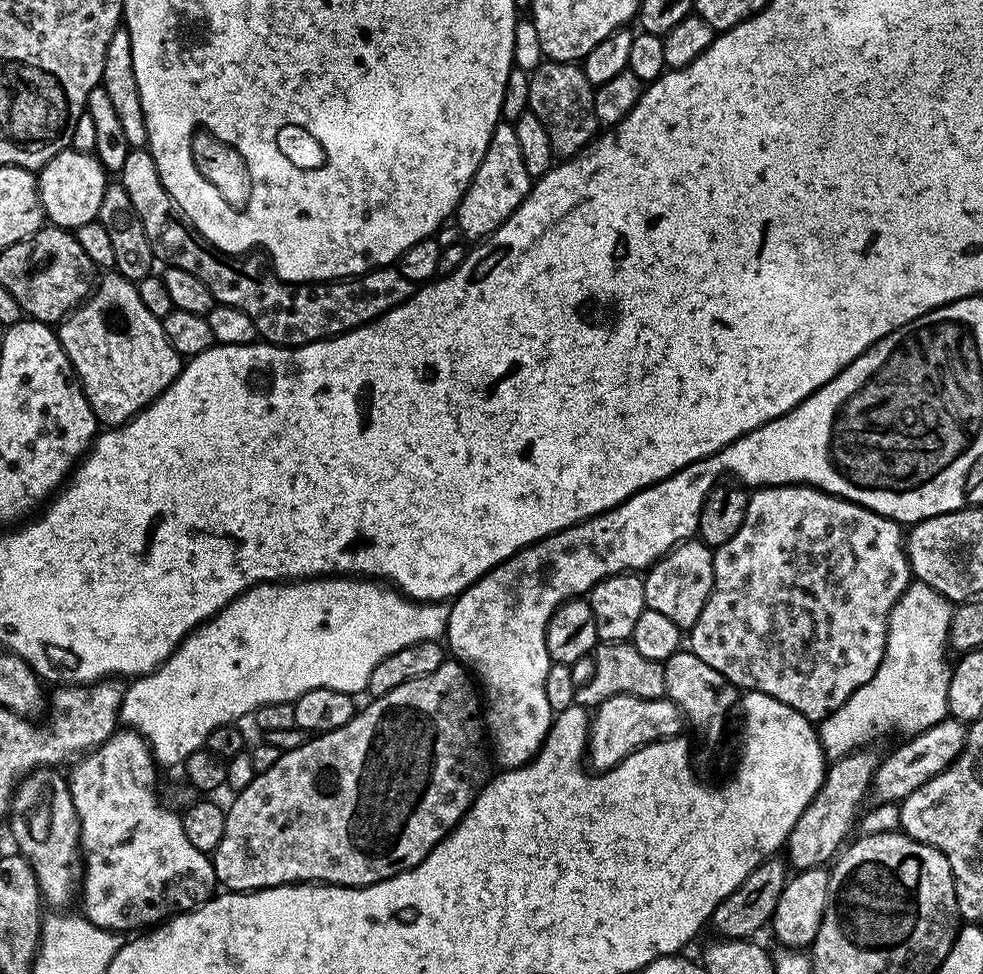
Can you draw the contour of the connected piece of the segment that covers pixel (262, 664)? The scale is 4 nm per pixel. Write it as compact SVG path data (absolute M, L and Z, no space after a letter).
M321 576L306 580L290 580L287 582L269 582L256 584L248 588L241 596L235 596L225 608L217 612L206 624L201 624L191 632L180 645L162 662L158 668L146 676L137 676L124 689L120 719L131 731L134 731L148 743L156 758L157 765L176 764L183 765L184 759L194 754L198 749L208 743L208 735L218 726L223 724L236 724L243 716L251 717L256 709L266 706L270 702L295 702L306 690L329 688L342 690L353 694L363 693L368 687L370 673L374 666L382 662L382 658L390 658L402 646L414 646L414 642L427 640L440 640L448 630L449 605L444 602L417 602L409 600L403 592L389 586L384 582L377 582L372 578L353 578L351 576Z

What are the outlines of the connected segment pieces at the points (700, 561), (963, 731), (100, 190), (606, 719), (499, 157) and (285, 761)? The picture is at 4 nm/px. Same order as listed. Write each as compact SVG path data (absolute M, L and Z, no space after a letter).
M693 538L685 540L683 544L678 544L671 548L661 560L656 561L651 568L643 573L644 589L646 590L646 608L650 610L658 610L658 614L670 618L670 622L674 622L674 626L678 626L682 630L691 630L694 622L698 622L698 614L702 614L702 610L706 606L706 602L712 593L714 586L714 562L712 561L713 549L709 548L703 540Z
M944 717L924 732L915 733L904 744L879 761L873 776L870 798L877 804L898 804L909 797L919 786L925 785L960 756L967 740L967 725L961 720Z
M75 150L58 153L38 172L40 201L45 217L55 227L69 230L81 228L86 222L97 219L100 215L105 183L106 170L95 155Z
M618 694L599 701L595 708L590 716L586 760L600 774L634 754L634 750L653 744L656 740L669 740L672 736L679 736L685 731L683 728L686 728L684 713L665 695L638 698L634 694Z
M515 123L497 124L492 131L490 146L486 146L486 154L454 213L454 222L460 227L461 237L465 241L479 242L497 232L512 217L512 211L528 197L533 183L534 178L526 170L526 162L522 158L522 149L518 147Z
M448 658L442 666L438 666L438 670L434 670L434 674L426 674L422 678L414 678L410 682L402 682L402 686L398 686L394 690L390 690L390 694L382 694L375 697L371 702L359 709L353 720L346 726L342 726L333 732L321 732L309 738L305 744L298 746L298 750L290 750L289 752L281 752L278 762L274 762L274 766L270 766L270 770L265 772L258 772L250 786L246 786L246 790L235 793L231 798L232 805L227 805L226 808L226 834L222 834L222 842L218 842L216 851L211 853L212 865L216 871L217 881L227 891L230 892L254 892L257 888L273 888L274 886L282 886L283 884L302 884L305 882L319 882L322 884L337 884L338 886L346 886L347 888L365 888L371 884L382 882L386 878L396 876L399 872L410 870L414 866L418 866L418 862L422 862L430 854L430 850L434 845L443 840L449 832L455 828L456 823L462 819L464 813L468 811L468 807L475 800L476 795L480 789L484 787L486 781L489 779L490 771L488 772L488 760L490 764L490 756L487 751L483 752L480 747L485 747L486 744L486 725L482 719L482 700L478 695L478 688L472 685L473 677L470 675L469 669L465 665L457 662L455 659Z

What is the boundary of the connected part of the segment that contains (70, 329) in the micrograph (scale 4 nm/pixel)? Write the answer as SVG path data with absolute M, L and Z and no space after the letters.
M119 274L101 275L91 296L60 321L58 335L60 345L66 350L72 369L76 371L76 377L84 387L92 413L104 426L125 424L143 408L154 403L180 374L182 358L174 350L174 346L170 346L161 317L146 310L142 298L138 298L136 284Z

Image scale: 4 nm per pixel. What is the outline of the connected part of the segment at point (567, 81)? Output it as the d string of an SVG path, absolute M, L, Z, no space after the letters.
M545 59L530 72L528 85L528 111L533 112L538 122L542 122L550 138L553 157L575 157L597 139L601 125L594 114L594 85L586 78L579 63Z

